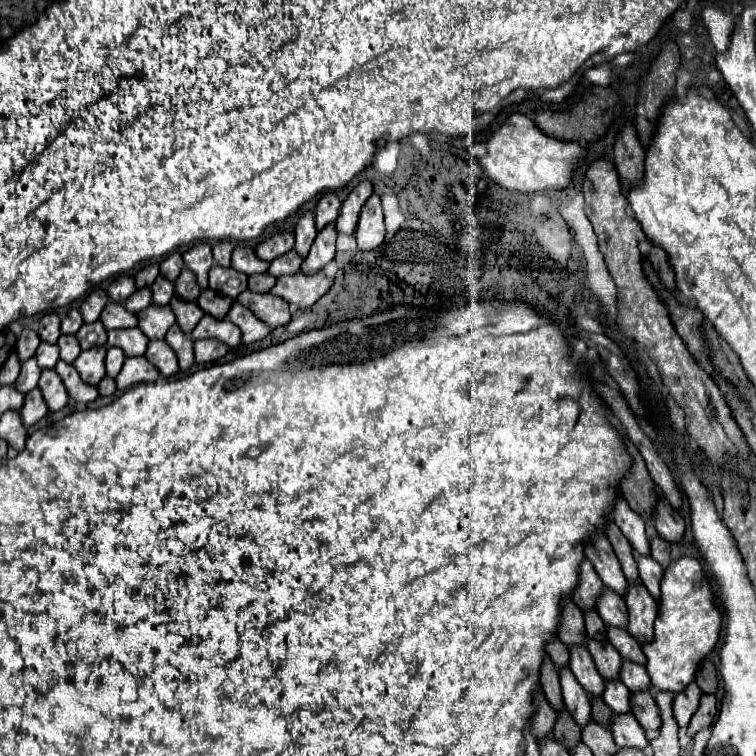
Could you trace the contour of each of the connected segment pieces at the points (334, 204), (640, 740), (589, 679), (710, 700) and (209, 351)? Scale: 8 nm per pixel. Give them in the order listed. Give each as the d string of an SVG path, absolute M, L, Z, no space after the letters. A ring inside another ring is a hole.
M327 193L319 203L317 203L317 215L315 215L315 221L317 221L317 231L321 231L321 227L329 225L329 223L335 223L337 215L339 215L339 199L335 193Z
M615 715L611 733L613 733L617 747L645 749L649 745L649 741L645 737L645 729L637 723L637 719L633 715Z
M571 647L571 663L569 663L571 673L575 675L575 679L579 681L579 685L593 697L601 697L601 691L605 691L603 679L597 673L597 669L593 667L593 659L587 651L587 647Z
M703 695L701 705L699 705L697 713L693 715L693 719L689 723L689 731L687 731L689 737L693 737L701 729L711 727L715 715L717 715L717 699L715 699L715 695Z
M197 339L193 345L193 351L195 351L197 363L213 363L221 359L229 351L229 347L217 339Z

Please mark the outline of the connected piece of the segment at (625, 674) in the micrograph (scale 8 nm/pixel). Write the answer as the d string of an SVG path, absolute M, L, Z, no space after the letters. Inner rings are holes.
M623 661L621 681L623 681L631 691L647 691L647 689L651 689L649 673L645 671L645 667L643 667L643 665L637 665L637 663L631 663L631 661Z

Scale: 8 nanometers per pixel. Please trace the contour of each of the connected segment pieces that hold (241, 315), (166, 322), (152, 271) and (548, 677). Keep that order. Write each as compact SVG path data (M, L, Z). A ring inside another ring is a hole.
M235 303L229 313L227 313L227 319L231 323L235 323L239 329L241 329L241 339L243 343L255 343L255 341L261 341L263 337L269 335L269 327L265 327L265 323L261 323L247 307L243 307L241 303Z
M149 305L137 317L139 317L139 329L149 339L165 339L165 333L175 323L173 311L169 307L157 307L157 305Z
M147 265L147 267L143 267L143 269L135 275L137 289L141 289L141 287L151 287L153 281L157 279L157 275L159 275L159 267L157 267L157 265Z
M545 657L543 665L541 665L541 687L543 687L545 699L557 713L561 709L565 709L563 695L561 695L561 683L559 683L559 671L555 669L555 665L549 657Z

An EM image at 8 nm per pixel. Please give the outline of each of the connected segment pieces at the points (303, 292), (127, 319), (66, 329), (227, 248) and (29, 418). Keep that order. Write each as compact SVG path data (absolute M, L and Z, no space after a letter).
M323 271L313 275L295 273L295 275L279 277L271 293L281 297L287 303L295 303L299 309L307 309L319 297L323 297L331 285L333 285L333 279L327 277Z
M107 303L105 311L101 313L101 323L105 329L125 329L125 327L137 327L137 317L125 309L121 303Z
M71 309L65 317L63 317L63 321L61 321L61 331L63 333L77 333L79 331L79 327L83 325L83 319L81 319L81 313L77 311L77 309Z
M221 241L221 243L215 243L213 245L213 257L215 257L215 263L221 265L221 267L229 267L231 265L231 253L233 253L233 243L231 241Z
M33 389L25 395L25 405L21 407L21 419L25 427L31 427L33 423L37 423L43 415L47 413L47 403L41 395L39 389Z

